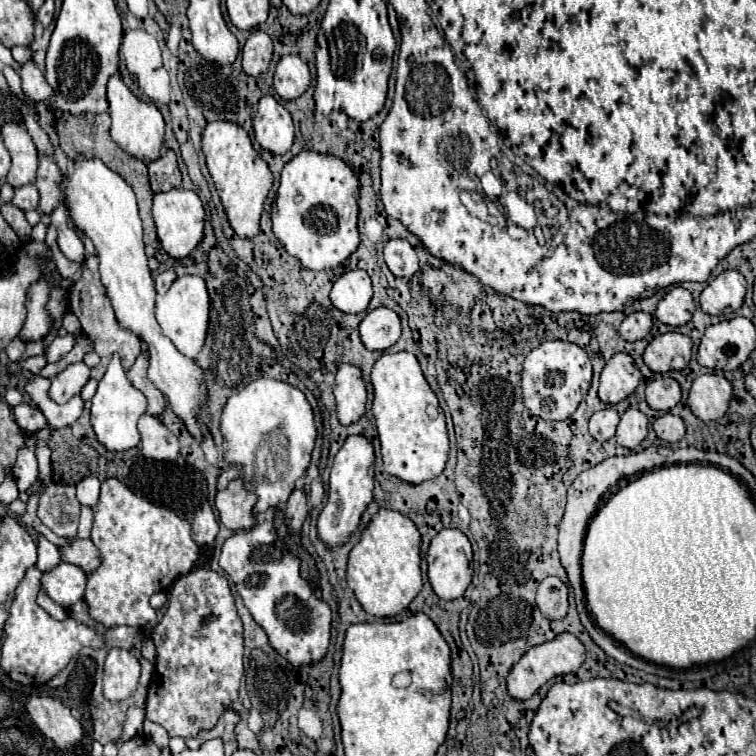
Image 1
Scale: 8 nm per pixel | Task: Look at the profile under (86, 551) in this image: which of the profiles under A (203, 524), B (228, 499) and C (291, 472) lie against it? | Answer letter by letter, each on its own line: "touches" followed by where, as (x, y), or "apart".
A: apart
B: apart
C: apart

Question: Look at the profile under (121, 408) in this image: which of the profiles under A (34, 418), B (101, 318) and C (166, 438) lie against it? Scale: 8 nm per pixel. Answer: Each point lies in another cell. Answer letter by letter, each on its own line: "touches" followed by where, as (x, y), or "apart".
A: apart
B: touches (110, 361)
C: touches (138, 429)

